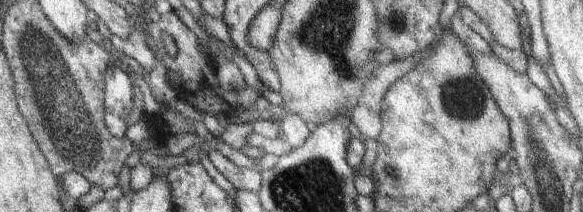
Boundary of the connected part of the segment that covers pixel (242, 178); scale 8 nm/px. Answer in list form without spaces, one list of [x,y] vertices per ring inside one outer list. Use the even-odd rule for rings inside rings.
[[[217,149],[207,153],[211,165],[233,185],[237,191],[256,191],[260,185],[260,173],[249,168],[240,168],[227,160]]]

